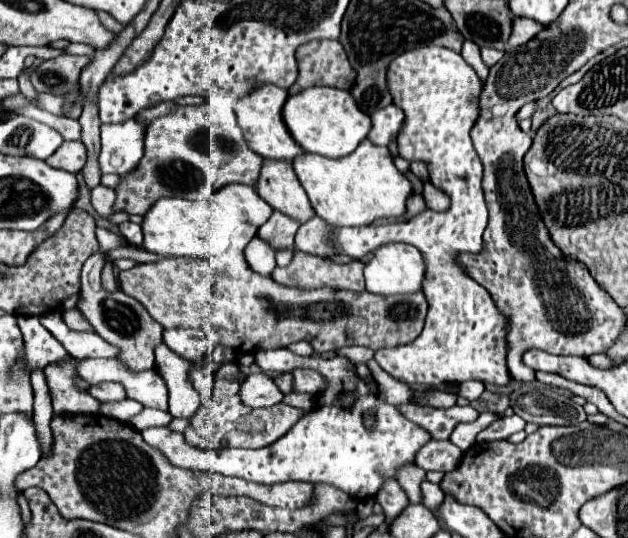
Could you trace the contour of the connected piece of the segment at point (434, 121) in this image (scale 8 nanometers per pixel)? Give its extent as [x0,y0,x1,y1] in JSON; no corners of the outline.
[330,46,512,386]

